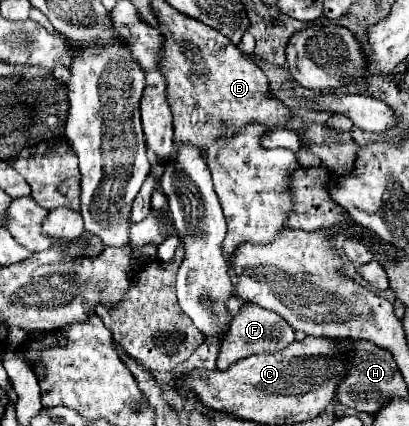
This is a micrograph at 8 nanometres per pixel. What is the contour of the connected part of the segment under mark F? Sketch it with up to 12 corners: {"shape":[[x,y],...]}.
{"shape":[[246,304],[222,338],[218,368],[296,340],[278,314]]}

